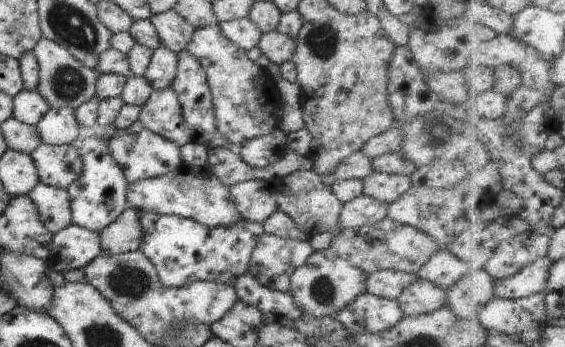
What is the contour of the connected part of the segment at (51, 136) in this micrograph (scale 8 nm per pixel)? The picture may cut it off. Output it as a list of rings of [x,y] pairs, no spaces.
[[[70,107],[50,108],[36,125],[41,141],[55,146],[75,144],[81,127],[74,111]]]

